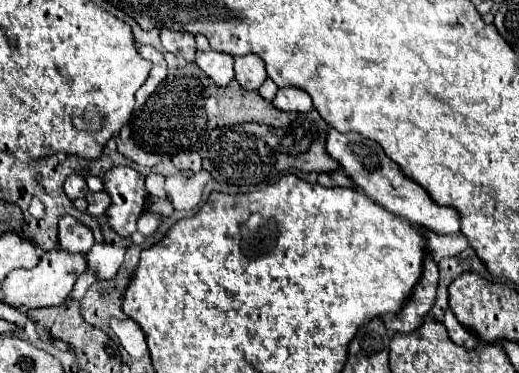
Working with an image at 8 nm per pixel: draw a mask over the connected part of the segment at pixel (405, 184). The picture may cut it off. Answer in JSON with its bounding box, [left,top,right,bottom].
[326,129,460,235]

